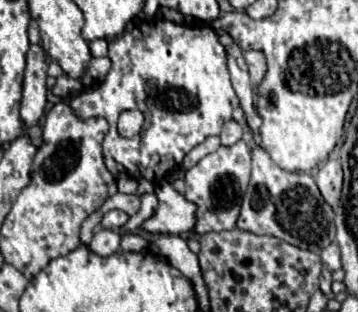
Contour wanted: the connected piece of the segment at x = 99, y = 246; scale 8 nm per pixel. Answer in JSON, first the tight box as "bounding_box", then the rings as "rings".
{"bounding_box":[88,228,120,256],"rings":[[[100,228],[94,236],[92,236],[92,242],[88,244],[88,248],[92,252],[96,252],[98,256],[110,256],[114,252],[120,250],[120,234],[114,232],[114,230],[106,230],[106,228]]]}

